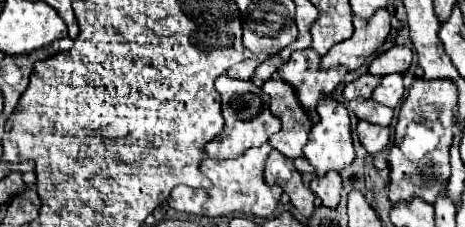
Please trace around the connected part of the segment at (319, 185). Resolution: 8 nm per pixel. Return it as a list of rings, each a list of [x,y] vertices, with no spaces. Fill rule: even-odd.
[[[327,172],[323,178],[315,178],[311,180],[311,190],[317,198],[321,198],[325,208],[337,208],[339,198],[341,198],[341,176],[339,172]]]

